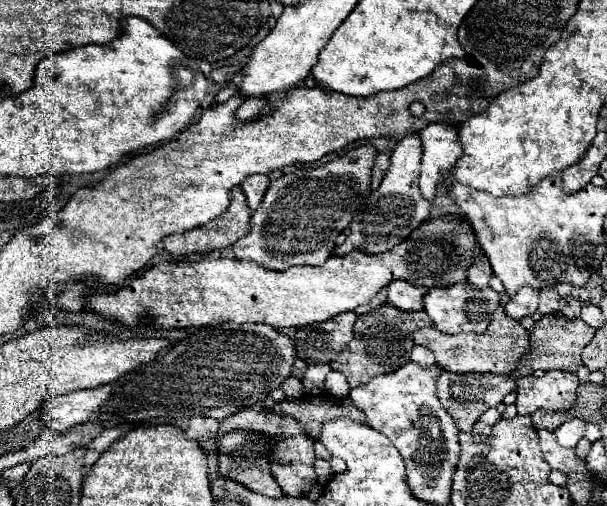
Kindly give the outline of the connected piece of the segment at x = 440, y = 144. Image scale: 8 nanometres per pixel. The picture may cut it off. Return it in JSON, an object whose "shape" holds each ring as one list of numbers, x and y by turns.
{"shape":[[429,123,421,131,423,161,419,187,427,201,435,197,435,189,441,183,441,171,453,169,461,157,463,147,459,143,459,127,449,123]]}

